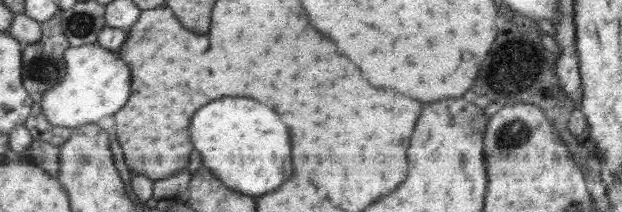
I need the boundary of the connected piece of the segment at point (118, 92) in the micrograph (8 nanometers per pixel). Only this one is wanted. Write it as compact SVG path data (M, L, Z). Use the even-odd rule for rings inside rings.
M96 42L93 44L69 46L64 53L66 75L44 93L40 106L48 123L55 126L77 128L86 123L97 122L99 119L115 114L124 107L132 89L132 71L130 66L116 56L116 52L108 50Z

